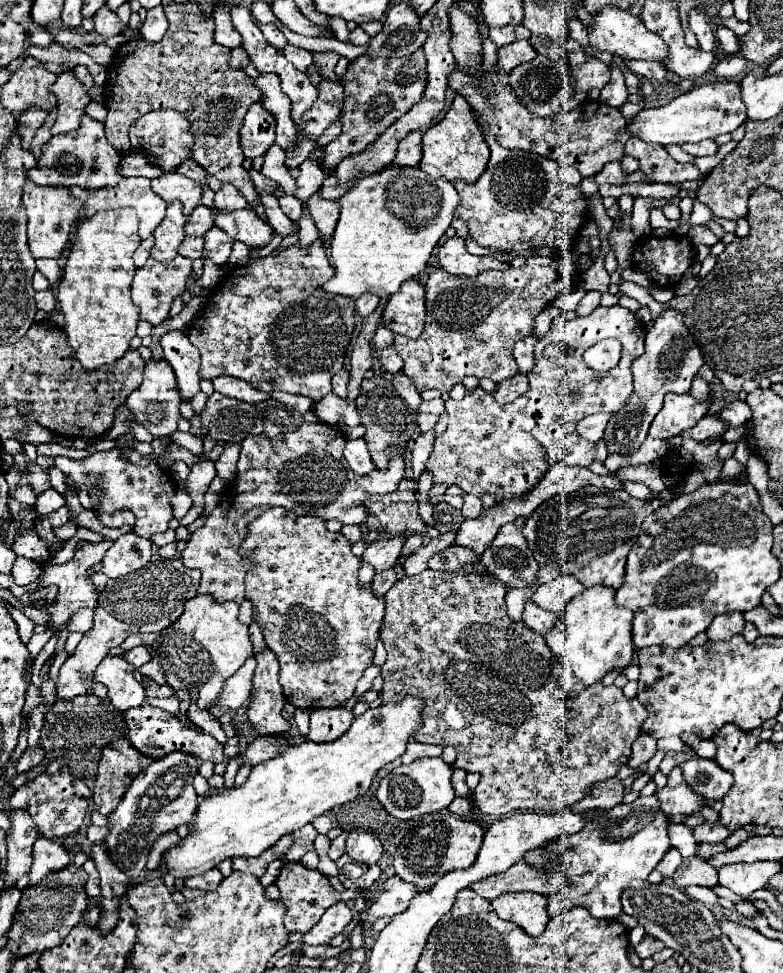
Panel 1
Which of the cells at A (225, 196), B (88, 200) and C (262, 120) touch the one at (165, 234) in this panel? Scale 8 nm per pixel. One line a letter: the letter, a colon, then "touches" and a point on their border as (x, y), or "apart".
A: apart
B: touches (161, 221)
C: apart

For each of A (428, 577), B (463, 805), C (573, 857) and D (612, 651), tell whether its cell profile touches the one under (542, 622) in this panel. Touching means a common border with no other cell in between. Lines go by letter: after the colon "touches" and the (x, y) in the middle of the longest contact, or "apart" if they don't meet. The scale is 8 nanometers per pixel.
A: touches (531, 629)
B: apart
C: apart
D: touches (553, 627)

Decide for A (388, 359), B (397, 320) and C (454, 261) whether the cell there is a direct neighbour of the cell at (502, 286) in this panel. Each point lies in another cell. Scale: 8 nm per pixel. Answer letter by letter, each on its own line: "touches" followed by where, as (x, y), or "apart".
A: touches (399, 356)
B: touches (423, 323)
C: touches (473, 276)

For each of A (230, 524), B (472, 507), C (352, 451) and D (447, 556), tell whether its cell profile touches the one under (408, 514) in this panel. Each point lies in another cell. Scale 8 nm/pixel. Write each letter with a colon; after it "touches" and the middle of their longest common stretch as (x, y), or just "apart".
A: touches (380, 494)
B: apart
C: apart
D: apart

